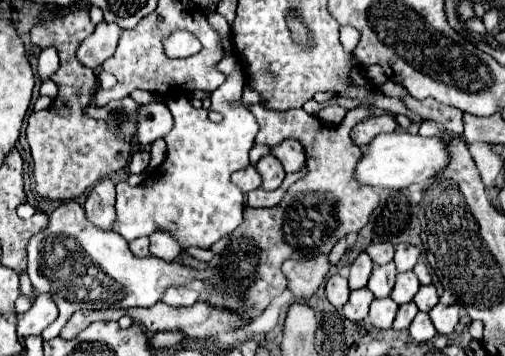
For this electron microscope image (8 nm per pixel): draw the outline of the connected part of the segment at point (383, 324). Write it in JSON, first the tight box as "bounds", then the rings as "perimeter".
{"bounds":[369,297,397,329],"perimeter":[[[386,297],[383,299],[373,299],[371,303],[371,309],[369,309],[369,321],[379,327],[379,329],[389,329],[393,325],[393,319],[395,319],[395,313],[397,313],[397,303]]]}

